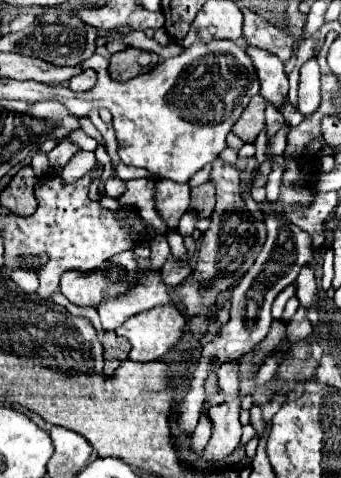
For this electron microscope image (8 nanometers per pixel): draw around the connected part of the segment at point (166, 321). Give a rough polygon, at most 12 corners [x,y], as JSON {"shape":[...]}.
{"shape":[[171,304],[131,316],[115,334],[129,360],[153,362],[179,340],[185,316]]}

